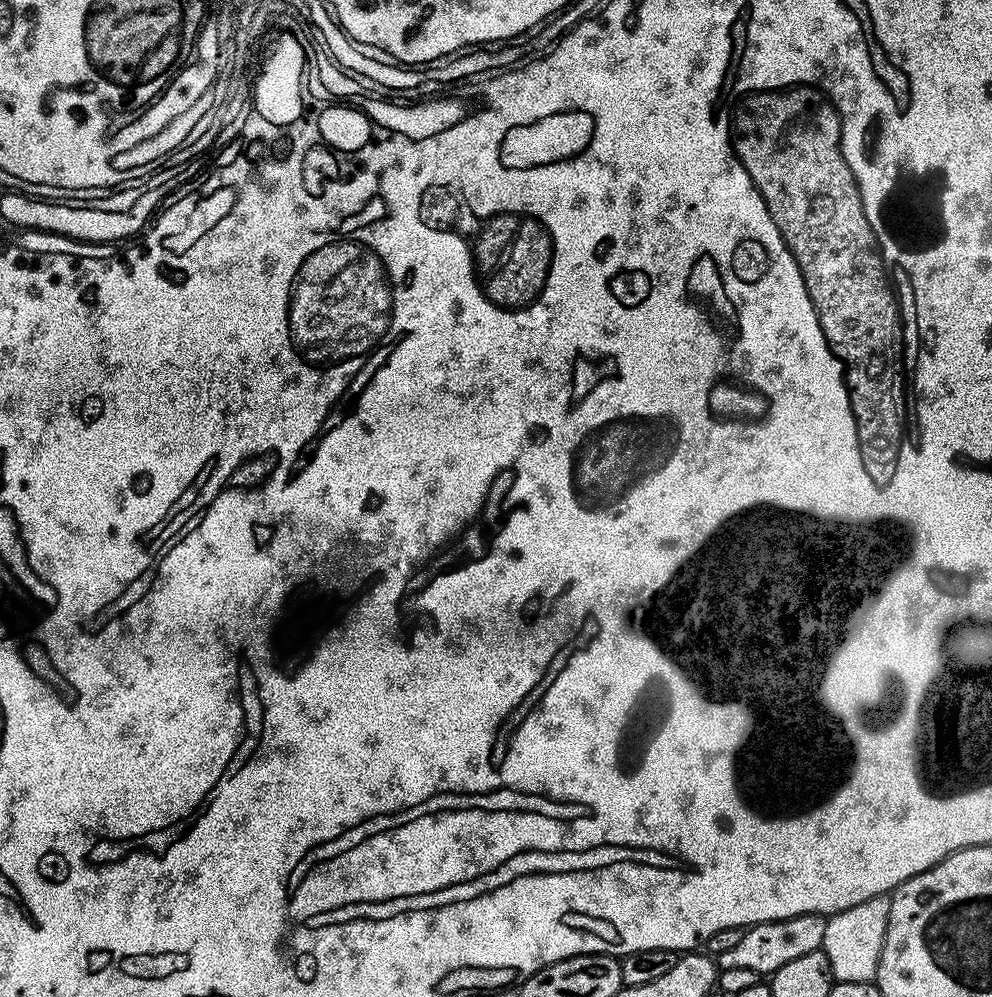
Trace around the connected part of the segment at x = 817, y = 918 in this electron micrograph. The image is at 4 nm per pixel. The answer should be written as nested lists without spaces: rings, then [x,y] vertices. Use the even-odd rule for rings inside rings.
[[[815,912],[791,916],[789,920],[774,920],[771,924],[753,924],[741,935],[745,935],[741,940],[734,941],[718,956],[719,967],[749,968],[761,974],[771,974],[794,958],[823,949],[827,925],[827,919]]]

